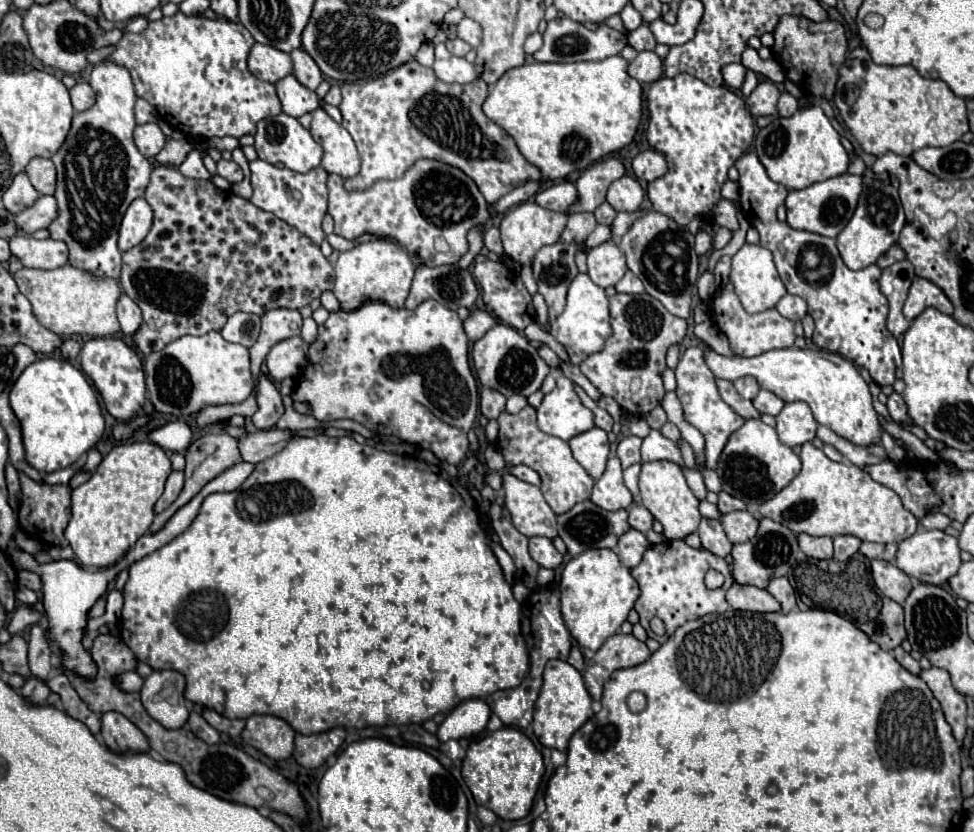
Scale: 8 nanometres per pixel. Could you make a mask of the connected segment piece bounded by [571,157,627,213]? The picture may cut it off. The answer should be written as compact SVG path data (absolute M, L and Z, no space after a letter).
M609 157L601 163L595 163L577 181L579 203L573 205L571 213L581 213L581 211L589 211L589 209L595 211L605 201L607 187L625 175L627 175L625 163L619 157Z

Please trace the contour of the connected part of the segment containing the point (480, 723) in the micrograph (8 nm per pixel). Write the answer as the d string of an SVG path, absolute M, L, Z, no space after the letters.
M467 699L457 705L437 729L437 739L447 743L451 739L467 739L485 731L491 717L491 707L483 699Z

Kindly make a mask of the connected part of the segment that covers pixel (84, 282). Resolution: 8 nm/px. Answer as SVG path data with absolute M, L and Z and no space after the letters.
M63 265L51 271L19 269L13 277L19 291L33 305L37 321L55 335L109 337L119 331L115 303L121 295L121 289L117 281L97 281L97 277L89 277L89 273L81 273L81 269L73 269L71 265Z

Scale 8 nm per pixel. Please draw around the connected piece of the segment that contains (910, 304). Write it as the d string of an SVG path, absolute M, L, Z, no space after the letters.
M915 277L913 285L909 289L909 297L905 301L905 307L903 307L903 315L907 321L913 321L927 307L935 307L945 315L953 315L953 305L945 297L945 293L935 283Z

